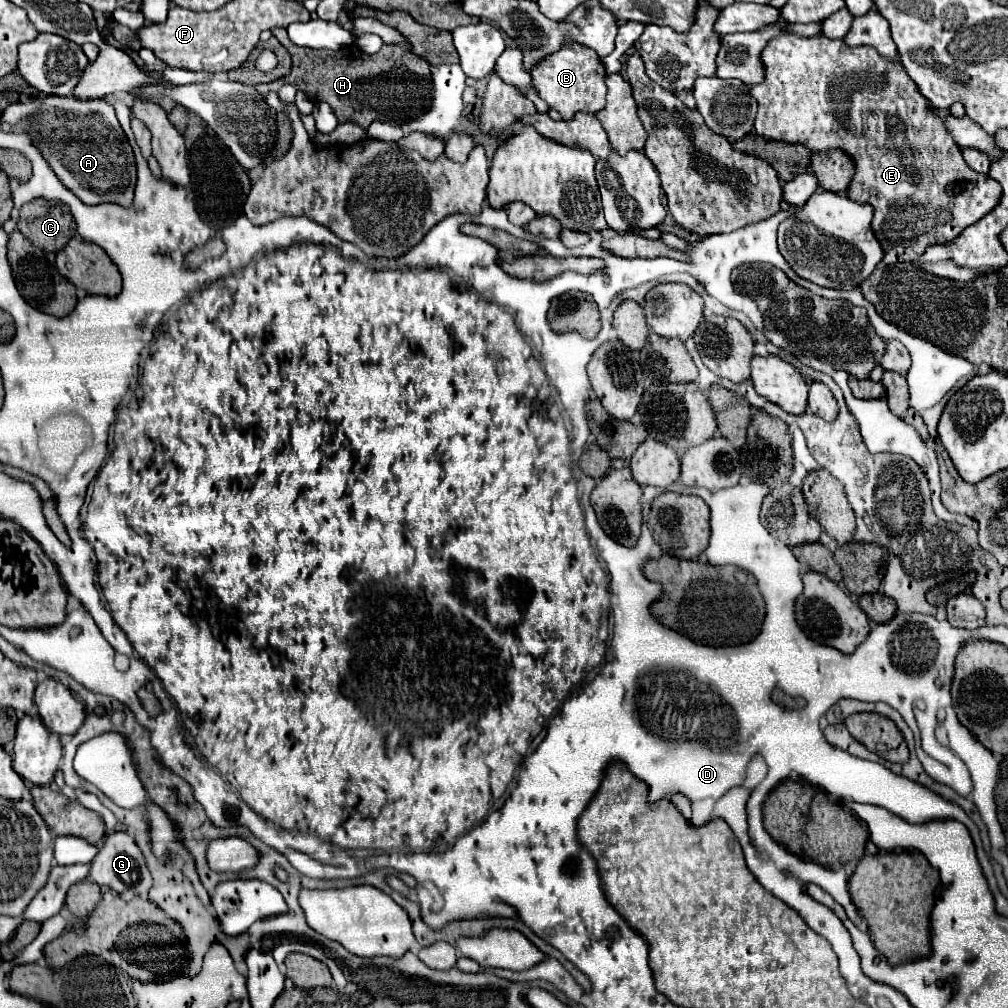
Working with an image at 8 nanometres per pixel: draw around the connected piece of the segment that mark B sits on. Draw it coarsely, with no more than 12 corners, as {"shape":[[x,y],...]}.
{"shape":[[582,44],[530,70],[564,120],[606,104],[606,70]]}

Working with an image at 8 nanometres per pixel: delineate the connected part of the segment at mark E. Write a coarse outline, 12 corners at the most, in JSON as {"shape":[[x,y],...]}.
{"shape":[[784,32],[754,132],[838,148],[882,264],[986,216],[974,172],[900,62]]}

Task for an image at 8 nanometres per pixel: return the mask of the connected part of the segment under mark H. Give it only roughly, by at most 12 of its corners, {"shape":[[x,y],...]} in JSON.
{"shape":[[398,46],[310,50],[292,56],[294,84],[338,122],[398,126],[432,102],[430,64]]}

